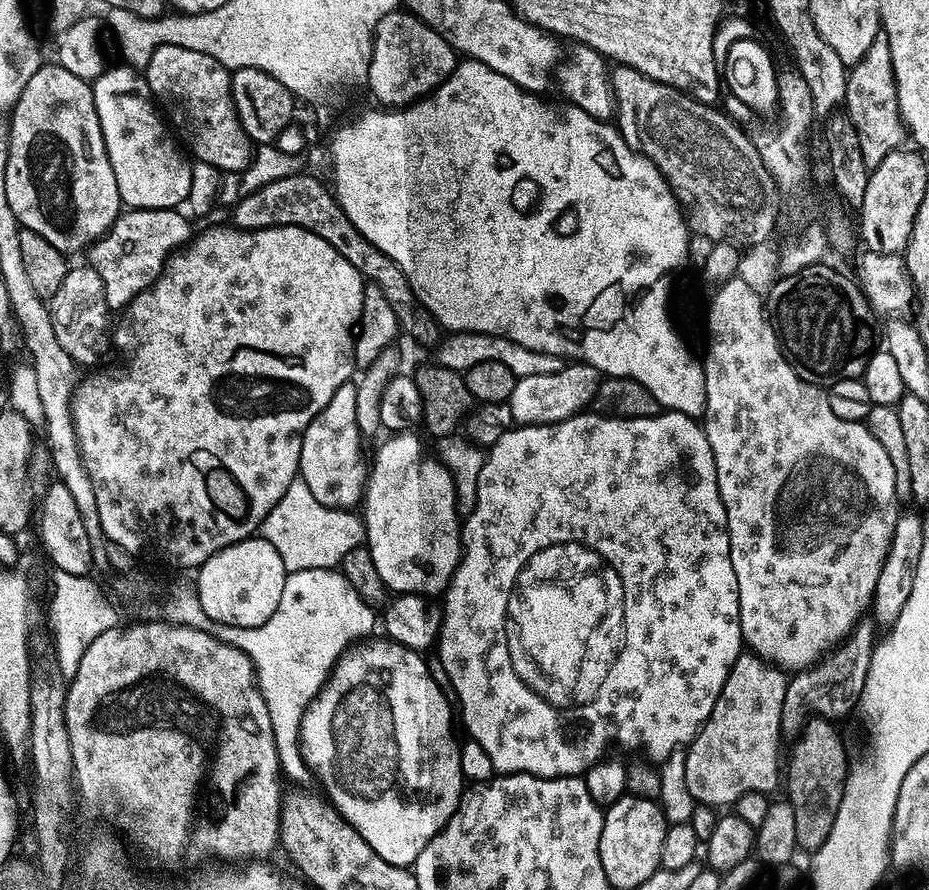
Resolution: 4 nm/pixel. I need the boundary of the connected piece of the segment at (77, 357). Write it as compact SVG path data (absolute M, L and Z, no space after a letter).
M84 262L80 266L73 265L58 292L48 300L48 307L58 343L76 365L82 368L92 366L107 352L110 346L107 328L112 312L108 306L105 284L91 264Z

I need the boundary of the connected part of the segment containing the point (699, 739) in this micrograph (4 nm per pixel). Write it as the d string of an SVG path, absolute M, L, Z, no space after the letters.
M741 654L736 659L726 686L714 706L708 721L700 727L700 732L687 745L685 758L685 778L689 792L701 805L735 805L736 800L748 792L772 794L782 784L782 752L780 756L781 724L783 722L783 699L789 677L777 665L755 654Z

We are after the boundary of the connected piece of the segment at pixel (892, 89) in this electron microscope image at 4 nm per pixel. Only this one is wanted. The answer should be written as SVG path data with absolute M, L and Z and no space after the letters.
M881 30L874 42L870 42L870 50L857 64L851 65L846 82L846 94L843 107L854 122L854 130L858 130L858 146L862 150L862 158L869 170L876 168L886 154L897 151L906 140L904 121L900 118L900 107L896 97L896 79L890 58L890 42Z

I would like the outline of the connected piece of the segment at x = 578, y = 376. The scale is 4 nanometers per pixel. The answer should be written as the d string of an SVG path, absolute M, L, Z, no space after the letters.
M583 362L565 363L562 370L554 374L534 374L517 379L514 394L510 394L508 405L515 423L520 426L530 424L557 424L566 418L583 413L584 408L593 403L600 388L602 374L594 366Z

